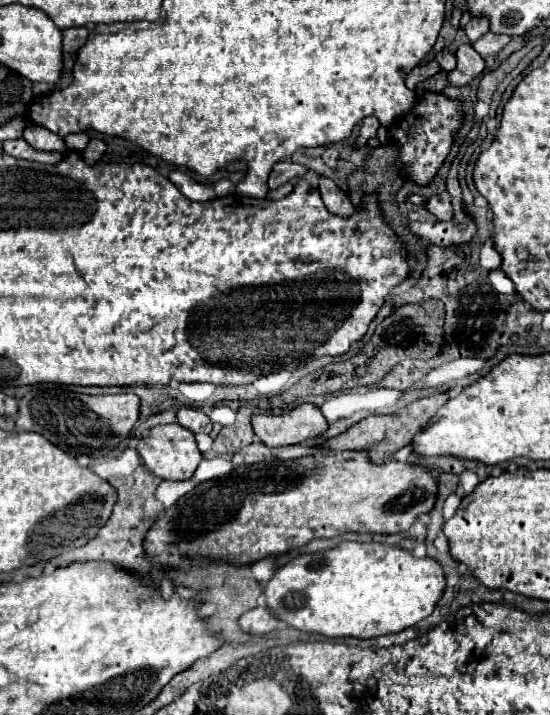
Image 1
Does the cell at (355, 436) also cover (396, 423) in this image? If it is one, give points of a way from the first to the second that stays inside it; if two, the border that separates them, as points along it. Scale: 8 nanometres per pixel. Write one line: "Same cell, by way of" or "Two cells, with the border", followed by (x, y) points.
Same cell, by way of (380, 423)

